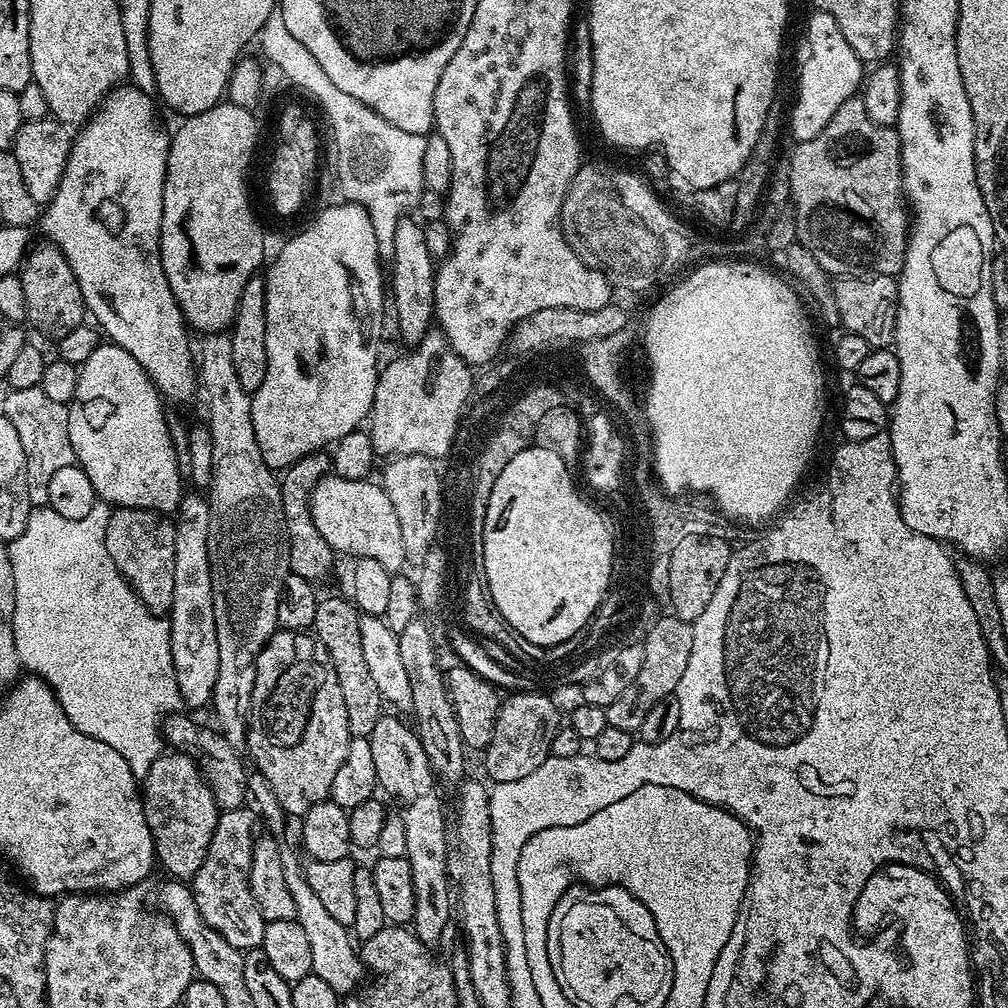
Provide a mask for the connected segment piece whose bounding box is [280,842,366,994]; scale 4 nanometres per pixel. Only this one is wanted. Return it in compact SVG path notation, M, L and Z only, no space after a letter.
M281 843L282 870L286 870L286 886L289 887L290 895L294 898L295 920L302 926L306 939L310 942L312 975L322 978L322 982L326 982L326 986L330 986L330 990L334 990L338 994L355 993L365 983L364 976L366 977L366 969L360 960L357 945L345 924L336 921L326 911L326 906L322 906L318 894L314 894L314 890L310 890L310 882L306 882L304 873L305 861L300 860L301 853L298 851L297 845L293 844Z

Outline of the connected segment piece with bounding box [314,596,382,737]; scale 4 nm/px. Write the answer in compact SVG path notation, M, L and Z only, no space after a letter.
M328 596L319 601L314 614L314 635L316 639L326 646L330 654L330 662L334 662L334 674L338 674L338 686L342 686L342 699L346 701L346 722L350 722L350 730L353 736L368 737L374 730L374 726L380 721L382 715L382 699L379 694L377 683L373 681L369 667L366 666L365 655L362 654L361 631L359 620L361 613L351 599L340 596Z

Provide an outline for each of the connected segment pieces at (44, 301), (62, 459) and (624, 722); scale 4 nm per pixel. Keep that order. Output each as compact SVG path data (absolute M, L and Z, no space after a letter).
M51 242L33 243L29 247L19 269L22 291L26 293L27 323L33 324L40 332L59 338L70 334L83 323L84 299L78 286L78 278L74 278L74 270L70 270L70 262L62 254L60 248Z
M11 389L4 400L2 415L18 430L18 439L22 441L22 450L26 450L26 490L30 494L33 506L44 506L50 494L50 478L57 470L76 463L74 446L70 442L70 422L68 405L53 402L42 390Z
M665 614L651 621L651 636L648 640L647 660L635 687L627 691L627 695L618 698L618 702L604 709L609 728L639 733L646 714L653 710L662 698L675 693L678 682L682 682L682 674L686 671L686 662L690 662L690 650L694 646L694 630L689 621L671 614Z

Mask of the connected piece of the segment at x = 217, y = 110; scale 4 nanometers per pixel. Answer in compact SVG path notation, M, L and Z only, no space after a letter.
M221 102L210 110L202 110L202 114L194 114L183 121L177 132L171 133L168 142L168 161L166 162L166 182L162 198L162 226L160 227L160 261L162 270L166 272L166 282L170 282L170 290L174 290L174 298L184 315L184 323L189 329L200 331L200 334L220 334L231 329L232 319L236 317L238 302L242 298L242 290L250 278L261 271L264 260L264 232L252 213L252 204L248 201L248 163L252 160L252 151L256 148L256 120L249 109Z

